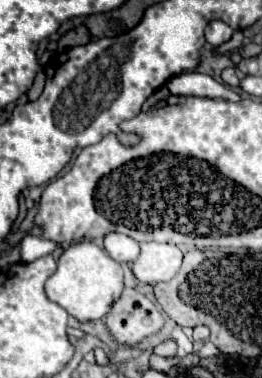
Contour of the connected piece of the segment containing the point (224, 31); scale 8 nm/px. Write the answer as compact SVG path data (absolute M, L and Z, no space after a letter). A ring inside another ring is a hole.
M213 20L213 22L209 22L209 26L205 30L205 40L209 44L223 44L231 38L231 34L233 34L233 30L225 22Z

